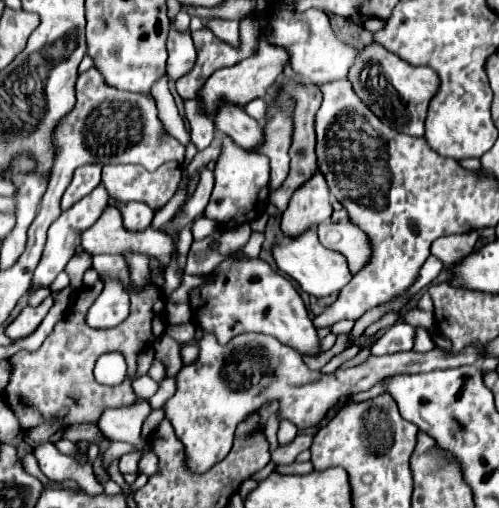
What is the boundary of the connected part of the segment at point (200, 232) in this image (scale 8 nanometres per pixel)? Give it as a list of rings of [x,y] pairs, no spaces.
[[[202,216],[192,224],[192,236],[194,236],[194,240],[202,240],[202,238],[210,236],[217,229],[218,224],[216,224],[216,221]]]

